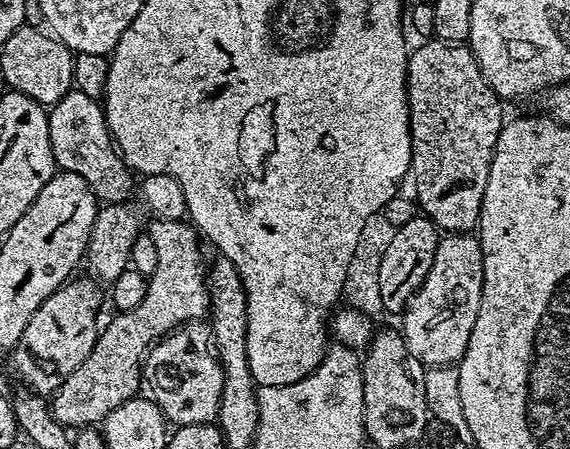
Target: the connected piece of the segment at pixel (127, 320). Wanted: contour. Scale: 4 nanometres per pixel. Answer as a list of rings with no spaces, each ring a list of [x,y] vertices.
[[[154,218],[154,223],[147,227],[147,234],[159,249],[159,262],[155,265],[155,273],[148,276],[149,284],[143,302],[135,305],[135,309],[114,314],[114,319],[98,334],[94,348],[87,359],[63,381],[59,391],[52,396],[51,410],[57,423],[65,429],[81,429],[86,425],[97,425],[104,420],[111,409],[119,409],[123,401],[134,398],[143,387],[143,368],[145,357],[153,344],[165,336],[184,327],[186,323],[201,321],[206,318],[211,307],[211,291],[207,286],[207,267],[201,264],[201,247],[197,244],[199,232],[192,222],[184,218],[177,220]]]

